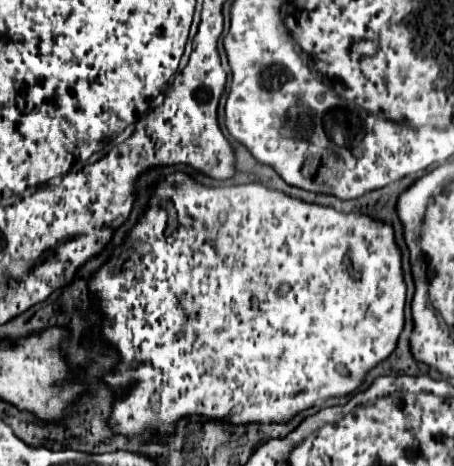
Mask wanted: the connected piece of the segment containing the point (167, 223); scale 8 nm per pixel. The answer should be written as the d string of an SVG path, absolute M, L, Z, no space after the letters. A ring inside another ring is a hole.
M174 173L174 175L170 175L170 177L166 177L164 181L160 181L160 185L152 191L152 199L150 199L150 207L148 207L148 213L138 221L138 225L128 233L128 237L126 237L126 243L122 245L122 247L118 247L116 249L116 253L114 253L114 257L94 275L94 279L90 281L90 297L92 299L96 299L96 305L98 305L98 309L104 313L104 323L102 323L102 337L106 339L106 341L110 341L116 349L118 349L118 353L120 353L120 357L122 357L122 361L120 361L120 365L118 365L118 369L114 371L114 373L110 373L110 375L106 375L104 377L104 381L108 383L108 385L112 385L112 387L128 387L128 385L132 385L132 389L128 391L128 395L124 397L124 399L120 399L120 401L116 401L116 405L114 405L114 409L112 409L112 417L110 417L110 421L108 421L108 425L112 427L112 431L116 431L118 435L124 435L124 437L128 437L128 439L132 439L132 437L144 437L144 439L152 439L152 435L150 435L150 431L154 431L154 429L158 429L160 433L174 433L174 423L178 421L178 419L182 419L182 417L186 417L186 415L206 415L208 419L226 419L226 421L232 421L232 423L242 423L242 425L246 425L246 423L286 423L286 421L290 421L298 411L302 411L302 409L308 409L308 407L314 407L314 403L316 401L320 401L320 399L328 399L328 397L342 397L342 395L348 395L348 393L352 393L352 391L356 391L358 387L360 387L360 383L362 383L362 379L364 379L364 375L374 367L374 365L378 365L380 361L384 361L394 349L396 349L396 341L398 341L398 335L400 335L400 331L402 331L402 327L404 327L404 305L406 305L406 285L404 285L404 277L402 277L402 265L400 265L400 251L398 251L398 247L396 247L396 243L394 243L394 231L392 231L392 227L388 225L388 223L380 223L380 221L374 221L374 219L370 219L368 215L364 215L361 213L338 213L338 211L334 211L332 207L320 207L320 205L310 205L310 203L302 203L300 199L292 199L292 197L288 197L288 195L284 195L284 193L280 193L280 191L270 191L270 189L266 189L266 187L262 187L260 183L248 183L248 185L232 185L232 187L204 187L204 185L200 185L200 183L196 183L192 177L188 177L186 173ZM194 303L198 303L198 307L202 309L202 313L204 315L218 315L220 317L220 321L218 321L218 317L206 317L206 321L204 321L204 325L202 325L202 321L200 321L200 333L194 333L194 337L192 337L192 325L190 325L190 317L192 317L192 305ZM148 417L152 419L156 419L154 423L148 423Z

